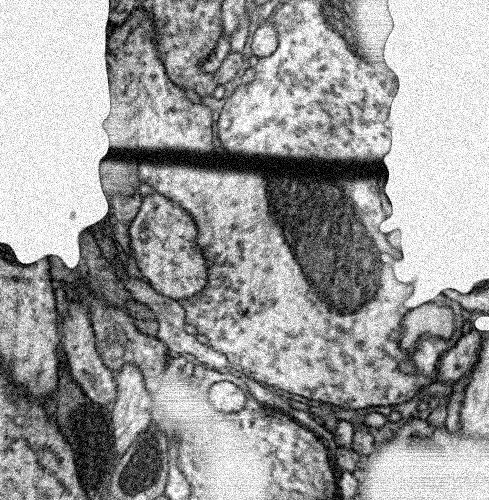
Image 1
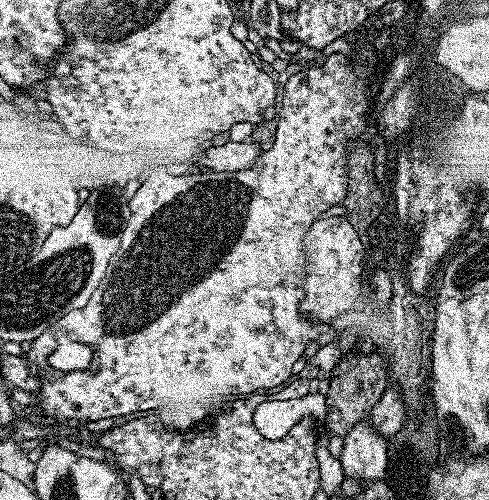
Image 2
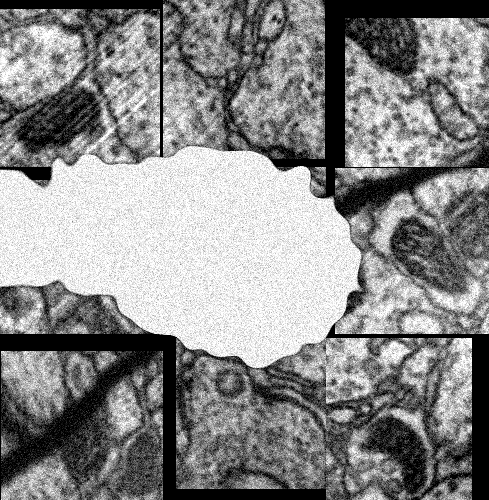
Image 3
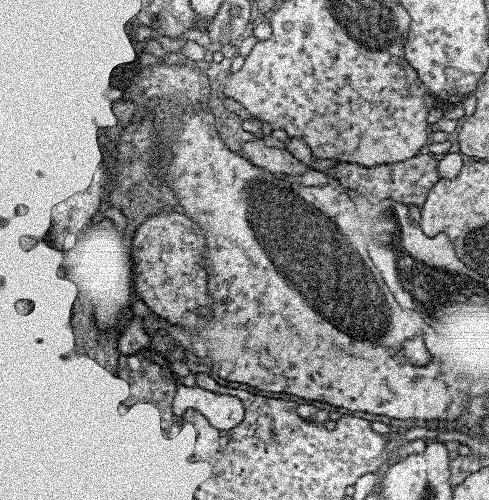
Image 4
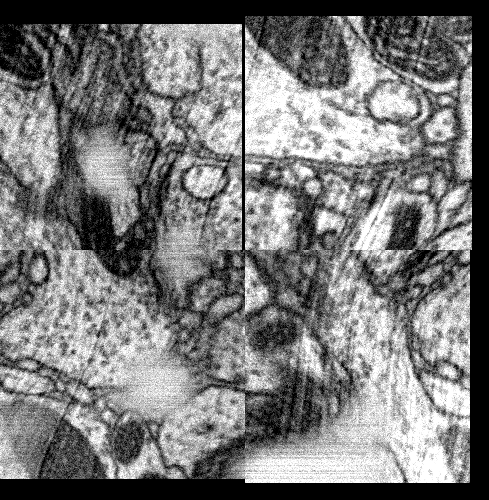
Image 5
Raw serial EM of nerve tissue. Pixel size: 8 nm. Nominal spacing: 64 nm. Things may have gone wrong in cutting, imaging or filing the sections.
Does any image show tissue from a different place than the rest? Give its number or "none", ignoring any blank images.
none

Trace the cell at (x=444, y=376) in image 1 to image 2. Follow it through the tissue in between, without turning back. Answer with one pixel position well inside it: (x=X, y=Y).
(x=13, y=369)

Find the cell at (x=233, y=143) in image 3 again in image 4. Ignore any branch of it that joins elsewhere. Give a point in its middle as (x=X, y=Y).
(x=273, y=161)

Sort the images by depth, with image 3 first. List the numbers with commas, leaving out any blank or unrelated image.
3, 1, 5, 2, 4

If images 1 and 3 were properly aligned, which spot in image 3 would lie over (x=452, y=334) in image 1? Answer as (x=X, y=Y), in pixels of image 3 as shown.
(x=417, y=342)

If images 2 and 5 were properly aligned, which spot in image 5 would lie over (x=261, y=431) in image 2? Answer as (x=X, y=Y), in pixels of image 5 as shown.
(x=214, y=192)

